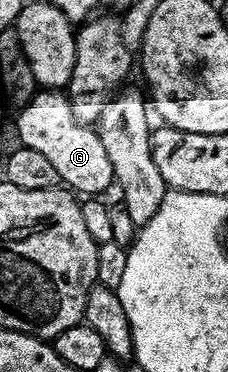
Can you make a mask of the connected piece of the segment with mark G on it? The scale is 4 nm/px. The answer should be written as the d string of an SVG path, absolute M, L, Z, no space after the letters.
M40 90L37 91L36 96L31 100L27 107L19 111L20 116L16 120L16 132L20 135L19 143L21 145L38 150L44 155L54 167L58 170L61 181L73 193L81 194L88 198L96 198L109 187L114 184L114 177L112 175L112 163L110 162L110 154L106 154L106 146L102 146L100 141L99 131L95 127L80 124L74 118L74 112L71 109L71 103L68 101L67 95L60 90Z

